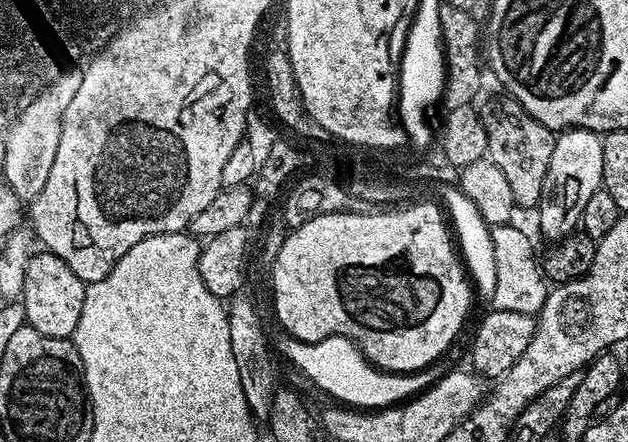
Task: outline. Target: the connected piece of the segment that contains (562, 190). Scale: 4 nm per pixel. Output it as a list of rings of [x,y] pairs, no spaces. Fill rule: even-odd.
[[[570,128],[562,130],[554,137],[553,151],[551,152],[551,164],[547,164],[547,176],[543,176],[543,188],[541,200],[536,207],[537,222],[541,225],[541,234],[550,238],[550,243],[556,244],[563,238],[568,238],[580,227],[583,208],[591,196],[595,196],[597,190],[603,186],[603,144],[602,135],[596,130],[583,130]]]

